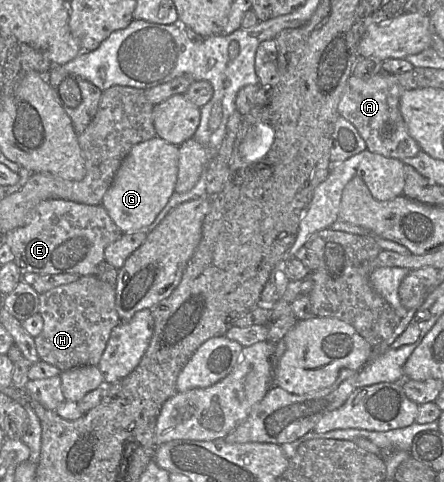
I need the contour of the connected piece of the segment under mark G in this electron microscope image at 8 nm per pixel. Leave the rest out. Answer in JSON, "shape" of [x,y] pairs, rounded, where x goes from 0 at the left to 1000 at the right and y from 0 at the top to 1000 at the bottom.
{"shape":[[[349,284],[304,301],[275,334],[227,425],[275,483],[327,477],[394,400],[403,303]]]}

